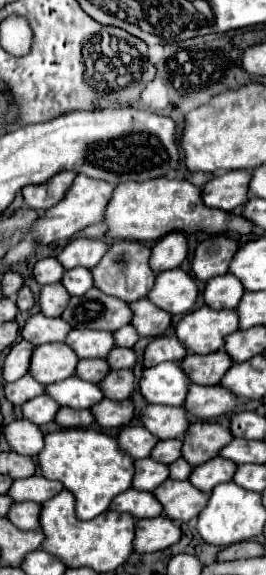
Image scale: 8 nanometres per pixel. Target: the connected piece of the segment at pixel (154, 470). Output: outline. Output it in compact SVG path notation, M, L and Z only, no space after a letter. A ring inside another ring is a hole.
M150 457L134 461L134 467L136 467L136 473L134 473L132 487L138 491L154 491L170 477L168 465L162 465L160 461L154 461Z

